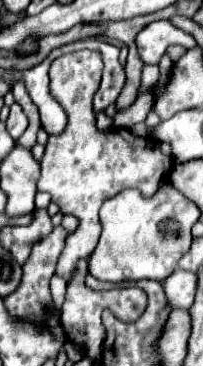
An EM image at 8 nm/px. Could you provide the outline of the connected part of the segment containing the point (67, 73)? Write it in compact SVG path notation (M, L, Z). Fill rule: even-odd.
M76 51L76 53L68 53L58 57L52 67L50 67L50 92L52 96L64 107L68 115L68 127L60 133L60 135L50 135L48 145L46 145L46 153L40 161L42 165L42 177L38 181L38 191L46 191L52 195L52 203L56 203L60 207L62 213L74 215L78 217L78 229L74 233L68 235L66 247L58 259L58 267L56 267L56 275L64 275L66 281L70 279L68 275L76 273L76 265L78 261L88 261L90 253L94 253L96 245L98 245L98 237L100 237L100 217L98 211L102 207L102 203L106 199L112 199L114 195L118 195L124 189L140 189L142 195L154 195L154 191L160 187L162 179L166 177L166 173L172 171L172 157L164 155L158 147L158 141L152 139L138 139L134 137L128 129L118 129L112 127L110 131L100 131L96 127L96 115L92 111L92 97L100 85L100 77L102 77L102 57L96 51Z

